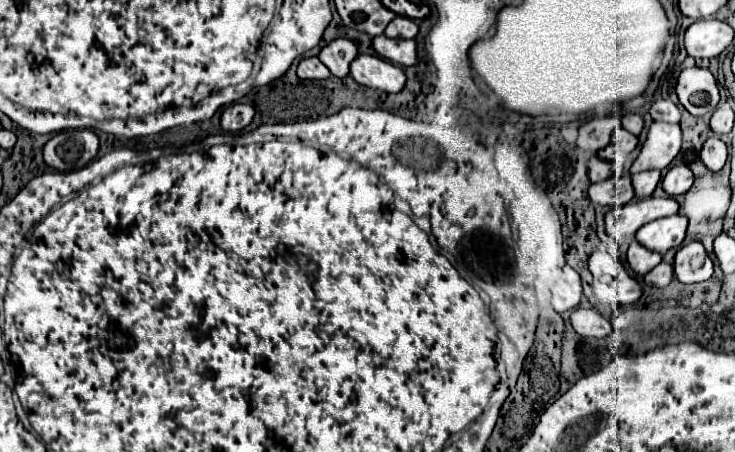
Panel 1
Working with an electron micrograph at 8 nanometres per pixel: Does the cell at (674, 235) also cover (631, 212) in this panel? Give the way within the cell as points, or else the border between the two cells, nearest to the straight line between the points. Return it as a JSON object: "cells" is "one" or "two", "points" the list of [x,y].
{"cells":"two","points":[[636,234],[644,225],[647,225],[648,223],[655,221],[656,219],[663,219],[664,217],[679,214]]}

